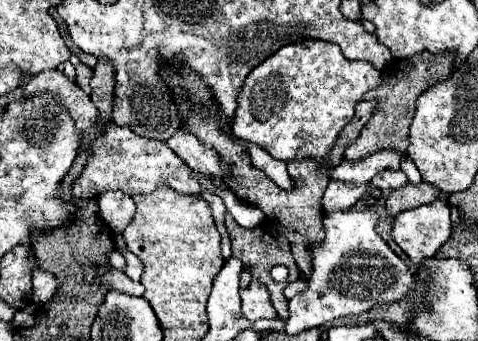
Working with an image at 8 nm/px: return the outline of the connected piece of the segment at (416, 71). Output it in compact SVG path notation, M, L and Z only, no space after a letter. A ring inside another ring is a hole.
M420 52L414 54L406 60L392 60L384 70L382 70L382 84L376 90L366 92L364 100L374 100L376 110L368 124L362 128L360 136L356 138L354 144L346 148L346 158L348 160L358 160L362 156L368 156L376 150L382 148L394 148L402 154L406 154L408 148L408 128L414 118L414 104L418 96L434 86L436 82L442 82L450 78L454 70L454 52L444 52L444 54L432 54L432 52Z

